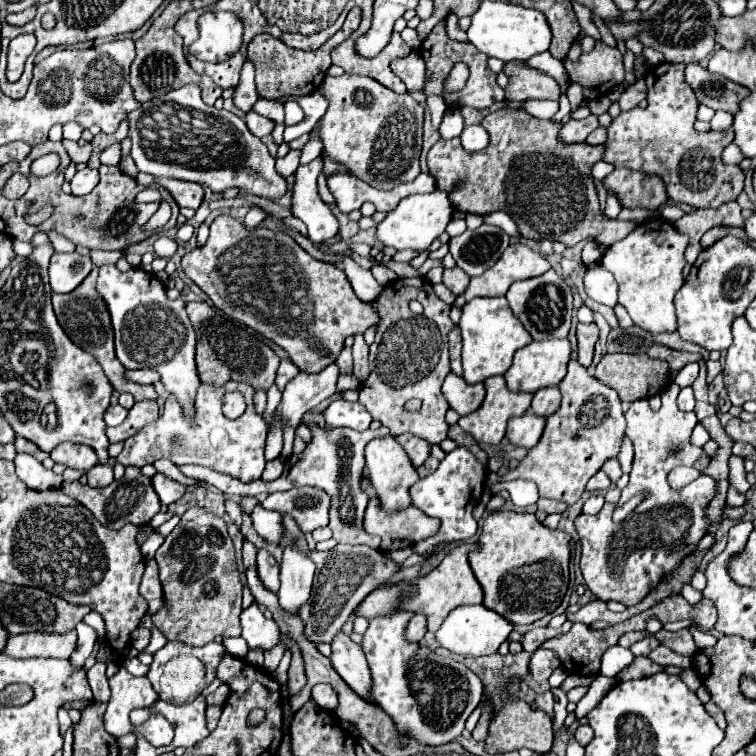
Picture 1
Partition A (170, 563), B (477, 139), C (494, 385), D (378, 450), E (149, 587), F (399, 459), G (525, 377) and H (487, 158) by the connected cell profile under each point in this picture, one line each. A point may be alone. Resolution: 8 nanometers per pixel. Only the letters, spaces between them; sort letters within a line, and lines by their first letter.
A
B
C
D F
E
G
H

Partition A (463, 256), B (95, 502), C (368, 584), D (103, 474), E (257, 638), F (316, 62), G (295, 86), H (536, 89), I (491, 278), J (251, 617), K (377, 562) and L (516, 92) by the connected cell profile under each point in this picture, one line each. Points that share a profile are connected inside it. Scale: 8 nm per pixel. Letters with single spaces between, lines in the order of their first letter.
A
B
C K
D
E J
F G
H L
I

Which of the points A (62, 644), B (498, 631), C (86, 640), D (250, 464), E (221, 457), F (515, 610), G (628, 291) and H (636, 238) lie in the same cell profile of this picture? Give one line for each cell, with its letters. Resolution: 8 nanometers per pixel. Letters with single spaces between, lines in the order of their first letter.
A
B
C
D E
F
G H

